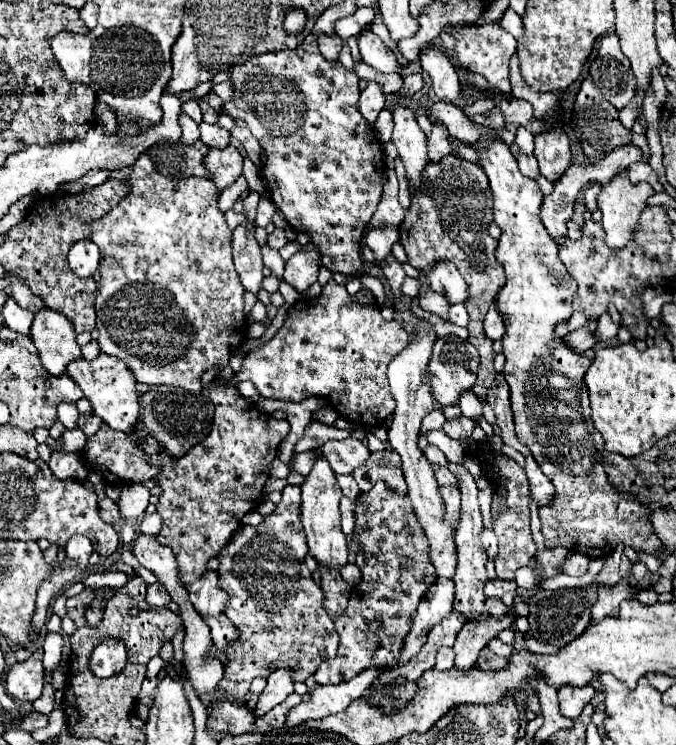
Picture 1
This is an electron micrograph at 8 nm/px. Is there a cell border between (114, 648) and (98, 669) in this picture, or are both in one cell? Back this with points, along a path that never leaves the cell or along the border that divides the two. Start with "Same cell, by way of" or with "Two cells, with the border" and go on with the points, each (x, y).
Same cell, by way of (102, 672)

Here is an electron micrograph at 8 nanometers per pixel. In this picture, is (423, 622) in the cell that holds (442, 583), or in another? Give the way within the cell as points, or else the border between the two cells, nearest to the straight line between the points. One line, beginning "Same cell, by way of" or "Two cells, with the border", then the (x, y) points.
Same cell, by way of (428, 616)

